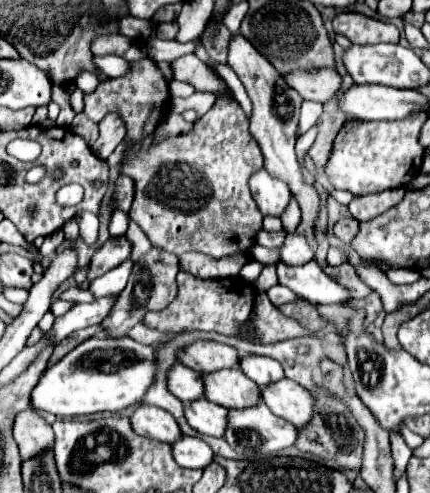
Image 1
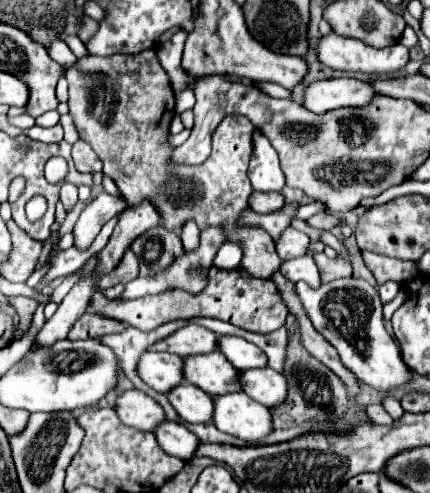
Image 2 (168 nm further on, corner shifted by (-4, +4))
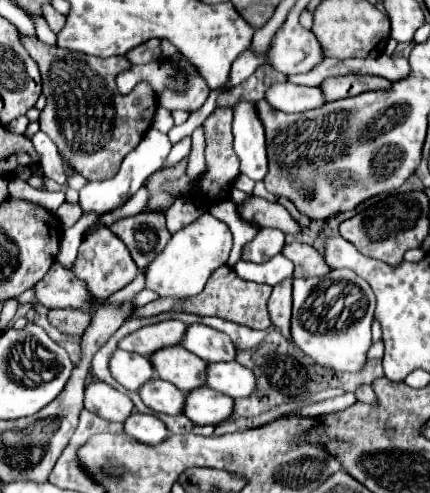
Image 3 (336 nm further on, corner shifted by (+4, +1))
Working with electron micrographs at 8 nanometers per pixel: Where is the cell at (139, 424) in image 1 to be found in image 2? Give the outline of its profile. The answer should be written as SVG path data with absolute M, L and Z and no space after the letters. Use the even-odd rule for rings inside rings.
M138 389L124 391L114 403L114 411L124 425L136 427L140 431L152 431L156 423L164 421L162 407Z

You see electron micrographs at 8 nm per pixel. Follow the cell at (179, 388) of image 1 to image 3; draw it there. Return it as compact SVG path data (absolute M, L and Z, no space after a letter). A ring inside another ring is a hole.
M116 350L110 360L110 372L126 390L138 392L144 382L152 380L152 362L148 356Z

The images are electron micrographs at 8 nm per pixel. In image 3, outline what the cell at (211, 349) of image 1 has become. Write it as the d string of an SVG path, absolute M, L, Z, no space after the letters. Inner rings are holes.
M166 320L166 322L144 326L144 328L132 332L118 346L122 350L128 350L128 352L150 356L160 348L180 344L182 338L184 338L186 328L188 326L184 322L180 322L180 320Z

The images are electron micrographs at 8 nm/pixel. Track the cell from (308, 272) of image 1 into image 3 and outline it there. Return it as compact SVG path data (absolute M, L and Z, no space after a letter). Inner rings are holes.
M282 254L270 258L270 260L264 262L264 264L245 262L242 260L242 262L238 262L238 264L234 266L234 270L238 272L240 278L244 278L244 280L264 282L264 284L270 284L270 286L276 286L276 284L280 284L282 280L294 276L294 266L292 266L292 262L288 262L288 258L284 258Z

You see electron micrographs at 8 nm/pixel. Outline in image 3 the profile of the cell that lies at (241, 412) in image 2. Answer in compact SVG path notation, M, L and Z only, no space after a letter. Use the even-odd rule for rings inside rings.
M208 386L186 394L184 414L198 426L216 426L232 418L234 398L228 398Z

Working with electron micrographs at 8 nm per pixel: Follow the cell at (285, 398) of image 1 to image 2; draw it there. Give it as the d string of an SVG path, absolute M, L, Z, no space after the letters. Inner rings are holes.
M256 367L256 369L244 369L238 375L242 391L256 399L258 403L266 407L274 407L284 403L286 395L286 379L282 373L270 369L270 367Z

